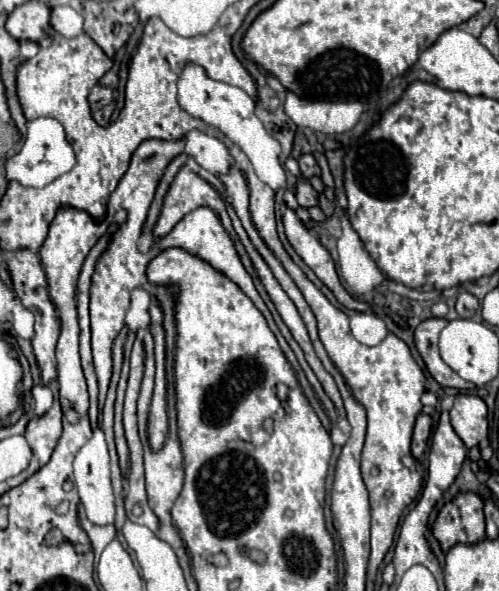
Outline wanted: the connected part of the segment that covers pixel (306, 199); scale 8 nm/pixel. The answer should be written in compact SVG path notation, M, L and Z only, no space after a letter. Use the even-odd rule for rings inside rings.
M298 178L298 182L296 182L296 200L298 200L298 204L300 206L316 206L318 204L318 194L316 194L316 190L310 186L310 182L308 180L304 180L304 178Z

